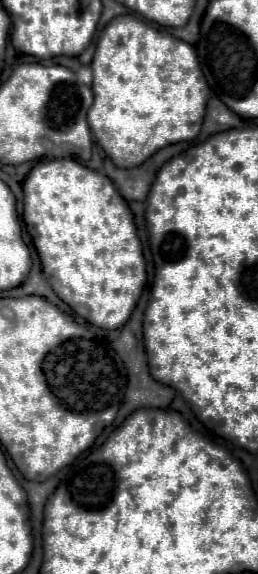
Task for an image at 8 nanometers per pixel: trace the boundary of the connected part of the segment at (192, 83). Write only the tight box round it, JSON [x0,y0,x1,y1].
[88,16,210,168]

